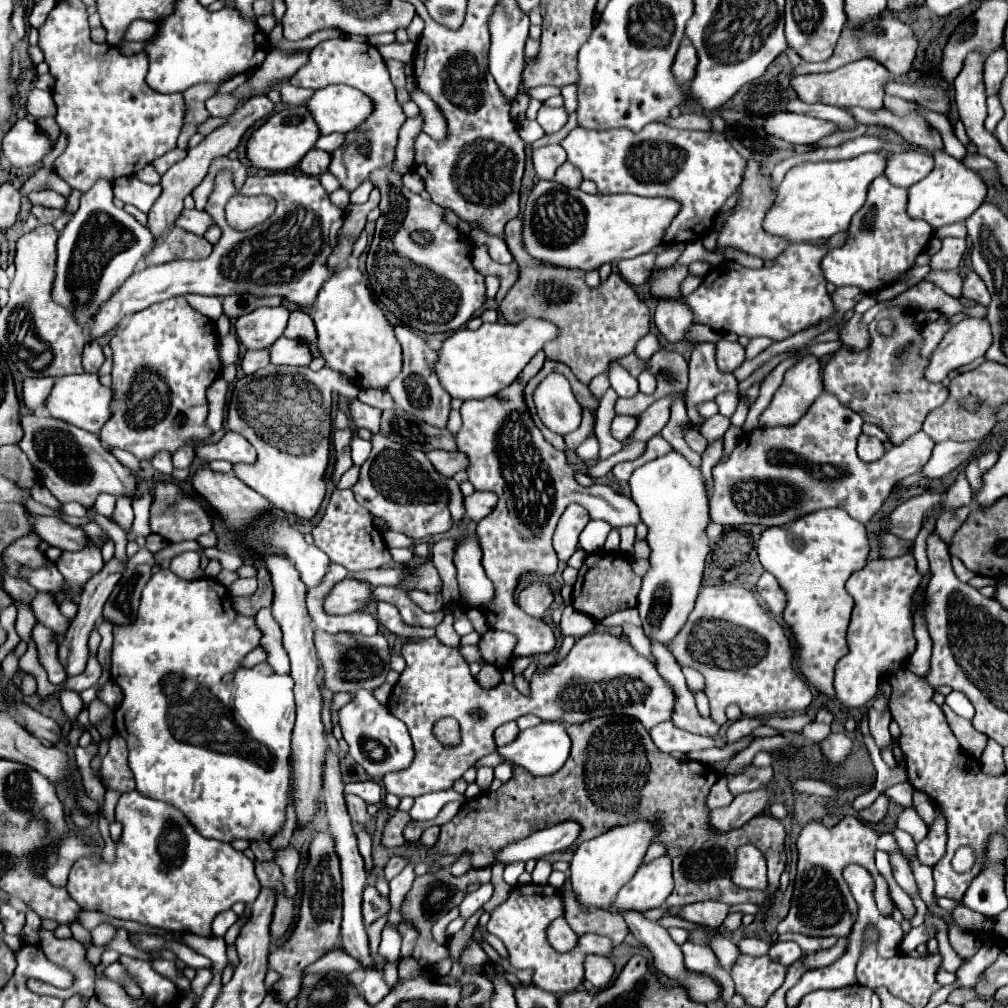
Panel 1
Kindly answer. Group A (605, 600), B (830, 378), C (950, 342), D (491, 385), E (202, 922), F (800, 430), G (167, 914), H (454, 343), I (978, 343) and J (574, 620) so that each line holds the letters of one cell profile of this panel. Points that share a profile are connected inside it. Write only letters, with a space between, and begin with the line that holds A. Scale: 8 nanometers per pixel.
A
B
C I
D H
E G
F
J

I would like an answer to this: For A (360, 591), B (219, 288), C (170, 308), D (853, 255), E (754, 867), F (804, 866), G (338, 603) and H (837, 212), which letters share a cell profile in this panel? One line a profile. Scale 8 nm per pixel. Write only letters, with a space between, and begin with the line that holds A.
A G
B
C
D
E
F
H

